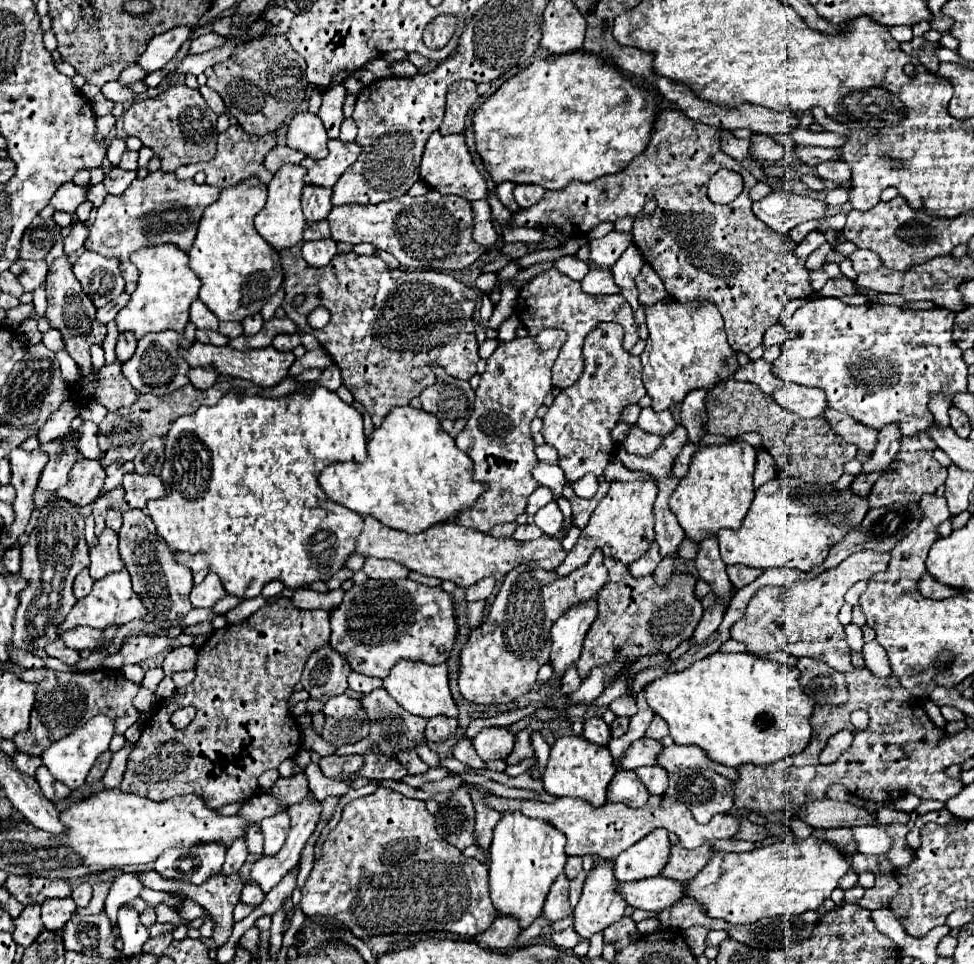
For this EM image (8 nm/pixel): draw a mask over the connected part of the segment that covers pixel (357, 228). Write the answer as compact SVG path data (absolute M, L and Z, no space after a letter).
M429 190L425 196L417 198L405 194L375 206L353 204L333 208L327 220L331 224L331 238L335 242L369 242L395 256L407 270L463 270L485 252L485 246L477 244L471 236L473 212L469 202L459 196L445 196L435 190Z

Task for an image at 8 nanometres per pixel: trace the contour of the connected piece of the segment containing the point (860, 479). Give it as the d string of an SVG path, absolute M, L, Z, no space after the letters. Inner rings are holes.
M875 470L875 472L869 472L869 474L861 474L861 476L855 476L855 480L851 482L851 492L855 494L855 496L859 496L859 498L867 498L869 496L869 492L871 492L871 488L873 488L873 484L881 478L881 476L885 476L887 474L887 470Z

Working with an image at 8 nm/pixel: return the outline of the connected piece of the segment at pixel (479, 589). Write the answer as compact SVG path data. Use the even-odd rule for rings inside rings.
M477 582L471 588L467 588L467 602L487 600L493 592L495 592L495 582Z

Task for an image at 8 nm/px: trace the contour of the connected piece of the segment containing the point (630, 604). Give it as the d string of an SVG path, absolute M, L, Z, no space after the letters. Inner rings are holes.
M605 558L603 564L609 570L609 580L599 590L599 616L591 624L583 642L581 658L577 660L577 672L581 678L587 676L593 666L615 660L615 656L633 660L637 656L675 650L683 640L691 638L703 616L701 600L695 596L697 580L691 574L675 572L665 586L657 586L653 574L635 578L629 572L629 566L615 558Z

